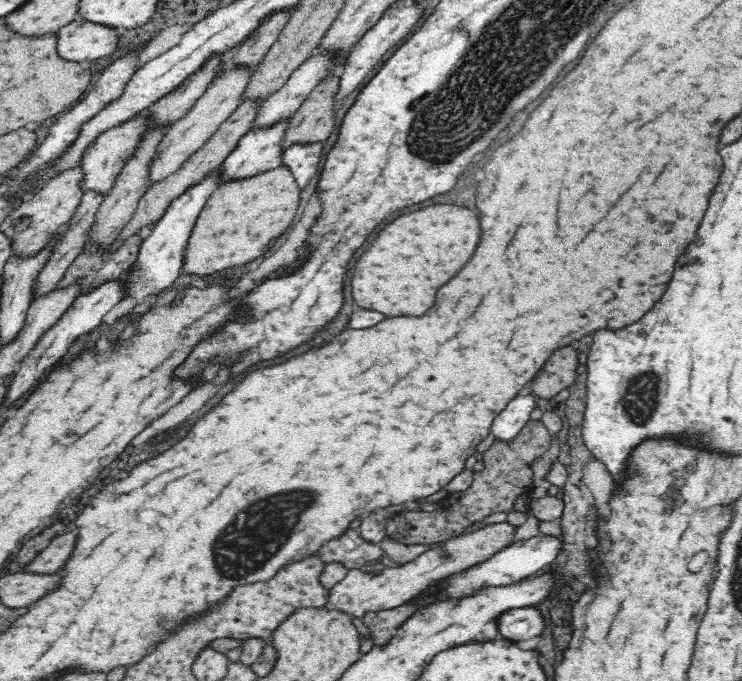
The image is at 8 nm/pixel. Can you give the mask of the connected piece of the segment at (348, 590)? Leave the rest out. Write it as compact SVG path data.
M508 523L491 524L469 535L450 537L439 549L429 550L403 565L387 564L381 568L368 571L352 569L328 591L323 608L348 614L362 621L368 612L393 609L408 603L429 584L452 573L460 572L473 564L482 562L495 552L501 551L512 540L514 529Z

